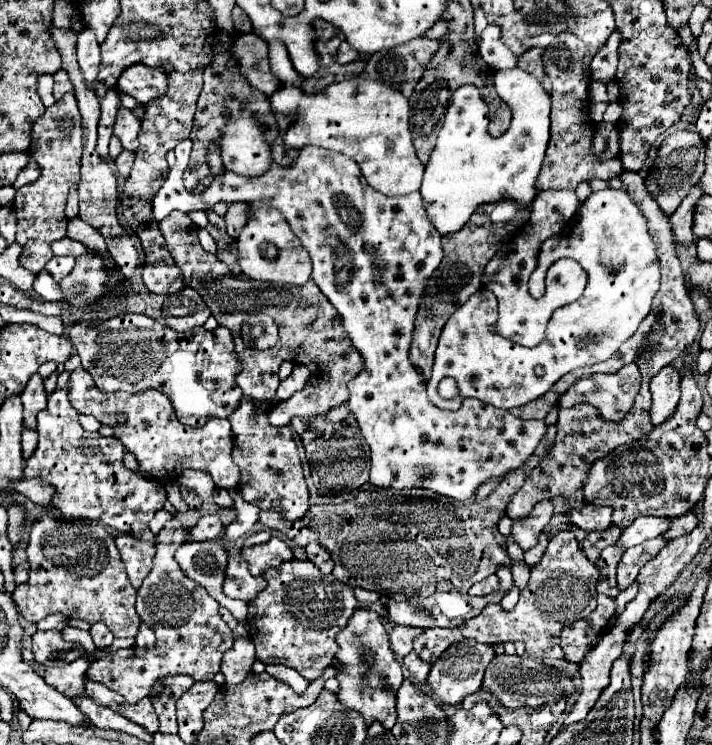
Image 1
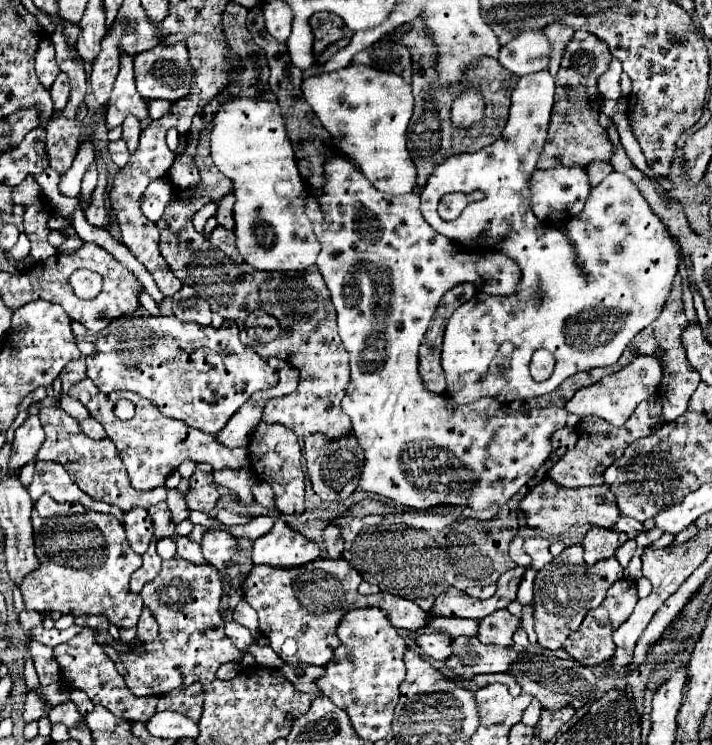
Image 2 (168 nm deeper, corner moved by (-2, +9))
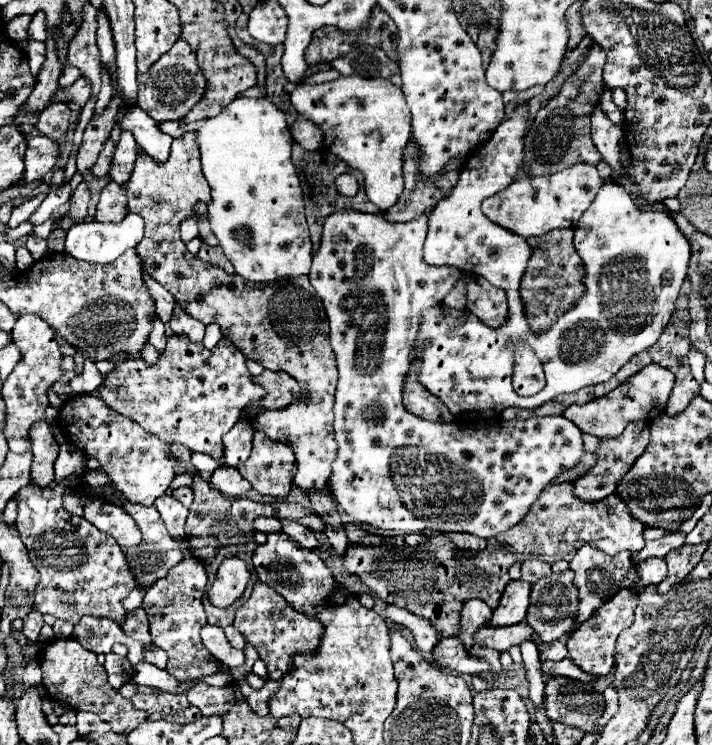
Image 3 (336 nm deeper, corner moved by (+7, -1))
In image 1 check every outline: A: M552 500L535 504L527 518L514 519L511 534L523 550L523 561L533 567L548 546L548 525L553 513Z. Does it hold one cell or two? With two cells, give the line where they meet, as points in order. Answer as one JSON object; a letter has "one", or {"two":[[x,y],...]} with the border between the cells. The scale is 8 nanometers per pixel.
{"A":{"two":[[547,529],[545,528],[538,535],[537,540],[532,546],[523,550]]}}

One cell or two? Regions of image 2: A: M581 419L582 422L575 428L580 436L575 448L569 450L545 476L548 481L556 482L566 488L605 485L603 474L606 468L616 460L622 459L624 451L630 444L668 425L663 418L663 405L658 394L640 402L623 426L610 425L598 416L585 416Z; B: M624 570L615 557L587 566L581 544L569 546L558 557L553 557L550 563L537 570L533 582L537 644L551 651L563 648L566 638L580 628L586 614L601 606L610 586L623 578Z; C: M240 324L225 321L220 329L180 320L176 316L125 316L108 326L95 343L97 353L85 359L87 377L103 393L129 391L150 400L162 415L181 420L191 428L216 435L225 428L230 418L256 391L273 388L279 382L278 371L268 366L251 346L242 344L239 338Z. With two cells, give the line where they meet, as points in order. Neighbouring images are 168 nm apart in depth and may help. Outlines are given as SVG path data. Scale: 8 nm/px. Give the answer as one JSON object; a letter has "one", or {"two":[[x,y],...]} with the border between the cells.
{"A":"one","B":"one","C":"one"}

